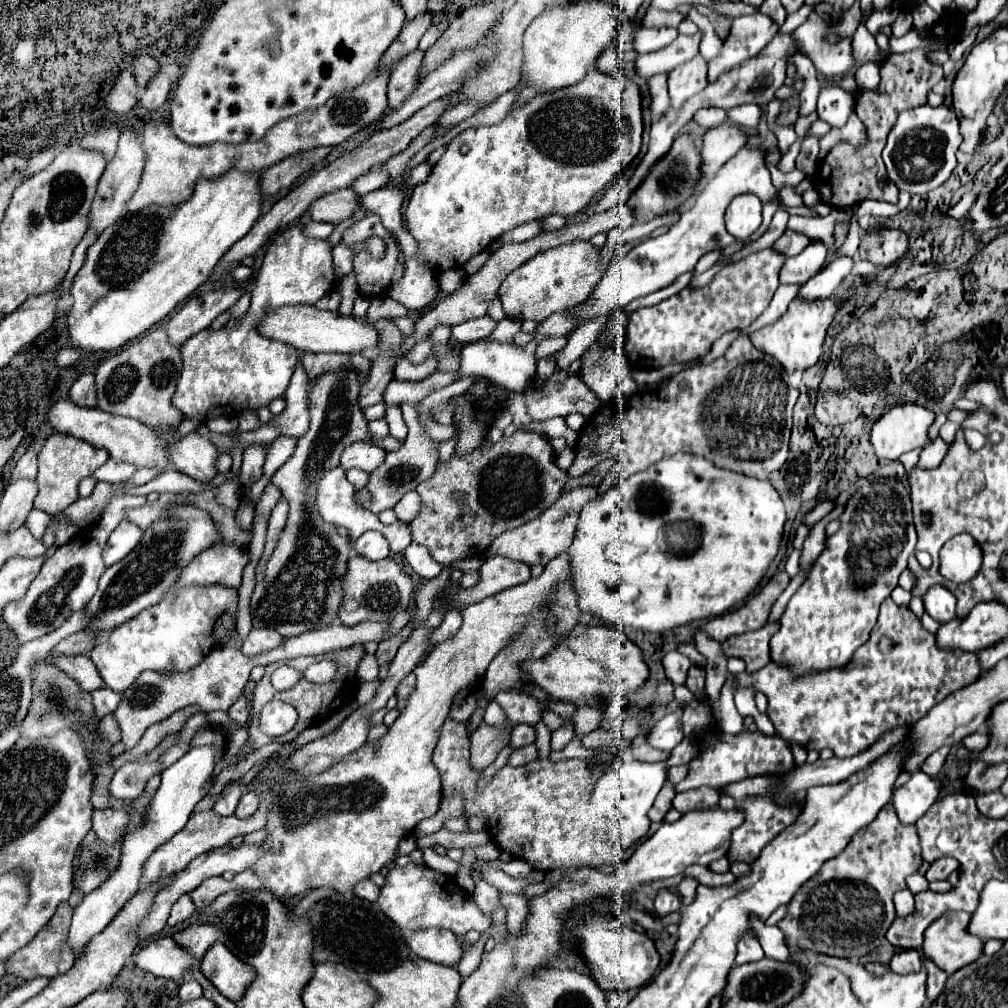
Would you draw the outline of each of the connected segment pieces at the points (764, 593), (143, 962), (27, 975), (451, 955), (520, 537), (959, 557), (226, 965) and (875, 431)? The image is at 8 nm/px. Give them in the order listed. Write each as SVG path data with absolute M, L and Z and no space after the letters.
M778 570L770 578L768 584L756 596L752 596L742 608L706 622L702 630L706 630L714 640L724 642L730 636L762 628L768 620L772 604L784 592L790 580L790 576L784 570Z
M164 936L148 942L148 946L142 946L134 954L134 960L136 966L142 968L144 972L172 980L184 980L186 970L200 968L200 960L194 958L182 946L178 946L172 940L172 936Z
M68 902L60 904L56 914L52 916L52 920L36 934L36 938L22 950L18 950L8 960L22 960L17 963L13 961L6 962L7 970L11 970L11 974L15 974L25 980L32 980L32 978L38 978L38 976L48 976L48 978L54 978L62 972L66 972L72 964L74 964L74 954L70 950L64 948L64 942L66 942L66 936L68 936L68 926L70 926L70 918L72 918L72 908L68 906Z
M430 928L430 930L412 932L412 936L406 936L406 942L418 958L424 958L430 962L458 966L462 958L462 948L450 930Z
M580 486L574 488L570 492L566 492L562 498L558 498L558 502L554 502L554 506L550 506L546 512L540 514L540 518L534 518L514 530L506 530L502 532L494 542L492 542L492 554L500 554L500 556L508 556L508 558L518 558L526 564L546 564L548 560L552 560L556 554L566 552L574 540L574 532L576 532L576 522L578 522L578 512L590 502L598 498L598 492L594 486Z
M970 534L950 538L940 550L940 574L952 582L970 582L982 566L982 548Z
M216 942L202 958L202 974L224 994L228 1000L238 1002L246 986L254 980L254 968L238 960L222 942Z
M898 404L882 414L872 430L870 444L878 458L896 460L900 454L924 446L934 414L916 404Z

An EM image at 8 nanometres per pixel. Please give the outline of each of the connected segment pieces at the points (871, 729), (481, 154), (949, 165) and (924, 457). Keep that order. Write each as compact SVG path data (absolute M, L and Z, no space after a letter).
M886 598L880 606L878 624L872 630L868 642L864 642L854 658L838 668L826 670L826 674L806 674L802 678L792 678L790 670L768 664L756 674L742 672L738 674L738 688L756 686L768 698L768 718L772 720L776 732L792 740L806 750L824 750L830 748L836 758L850 758L864 750L868 750L882 734L898 728L914 724L918 718L926 716L930 708L938 702L954 694L956 690L972 684L980 676L978 658L972 652L964 650L942 650L936 644L936 636L926 632L920 620L906 606L896 606L892 598Z
M592 68L582 82L566 90L546 92L532 98L522 108L512 108L496 126L480 126L462 132L446 146L444 156L432 168L430 176L412 190L404 212L406 228L418 242L418 262L430 266L436 274L460 270L474 254L486 250L500 234L534 218L578 214L602 188L614 182L642 144L640 88L624 76L614 78Z
M918 106L904 110L898 116L896 126L888 136L888 144L882 152L888 168L888 178L898 190L910 194L926 194L942 186L956 168L956 152L962 144L960 124L952 108L948 106Z
M938 436L936 442L928 444L928 446L922 450L920 460L918 460L918 464L916 464L912 470L916 470L916 468L920 468L920 470L932 470L932 468L938 468L938 464L940 464L942 458L946 456L946 452L948 452L948 444Z

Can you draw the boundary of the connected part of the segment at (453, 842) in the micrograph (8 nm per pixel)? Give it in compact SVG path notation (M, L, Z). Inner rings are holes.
M446 829L423 836L416 839L416 845L420 848L432 847L433 844L440 844L444 847L467 847L472 845L484 845L489 841L489 834L486 831L469 832L469 833L454 833Z

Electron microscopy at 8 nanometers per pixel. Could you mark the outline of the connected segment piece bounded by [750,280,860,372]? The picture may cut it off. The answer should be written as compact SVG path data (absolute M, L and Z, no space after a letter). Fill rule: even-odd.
M856 280L850 290L842 292L842 294L836 294L836 296L830 296L830 298L824 298L824 300L814 300L814 302L804 302L804 300L798 300L798 298L792 300L788 312L778 322L774 322L770 326L764 326L764 328L750 334L752 344L760 352L766 352L772 358L776 358L786 372L790 372L790 370L806 370L806 368L814 366L818 362L820 354L822 354L822 344L824 344L824 338L826 338L826 330L834 320L836 306L844 298L852 296L854 286L858 282L860 280Z

